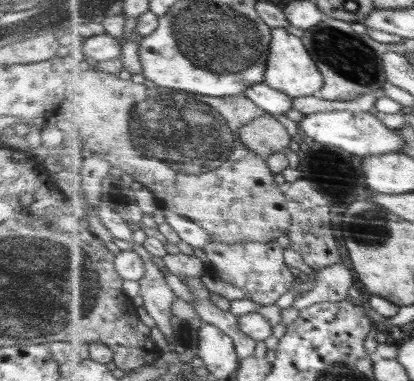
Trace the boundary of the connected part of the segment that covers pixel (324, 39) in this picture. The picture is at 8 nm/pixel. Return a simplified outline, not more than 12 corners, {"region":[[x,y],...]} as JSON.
{"region":[[326,17],[303,41],[327,78],[320,98],[384,88],[396,44]]}

